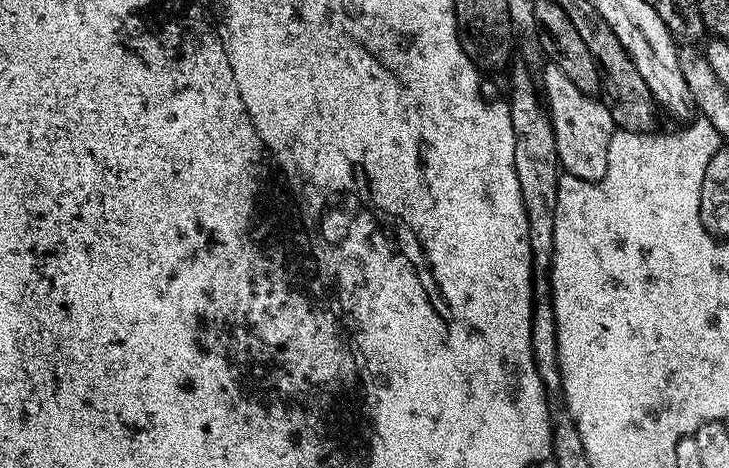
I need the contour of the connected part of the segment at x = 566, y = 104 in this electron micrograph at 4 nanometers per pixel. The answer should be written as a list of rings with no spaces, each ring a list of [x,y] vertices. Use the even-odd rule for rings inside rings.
[[[548,62],[545,65],[542,96],[546,101],[546,114],[552,119],[560,168],[579,180],[591,184],[598,182],[606,174],[606,154],[610,150],[610,138],[617,131],[616,123],[610,118],[610,110],[603,99],[578,90],[556,64]]]

